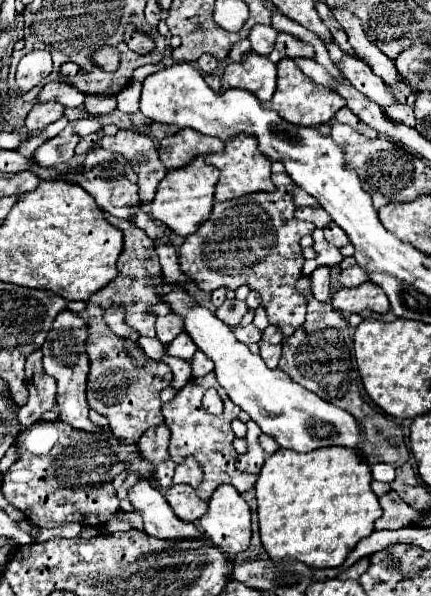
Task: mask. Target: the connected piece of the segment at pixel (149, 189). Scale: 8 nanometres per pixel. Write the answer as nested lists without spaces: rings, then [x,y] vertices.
[[[119,131],[113,137],[107,137],[107,135],[101,137],[99,145],[107,151],[121,153],[125,157],[125,161],[137,173],[137,187],[139,187],[141,205],[143,207],[149,205],[153,201],[159,179],[163,179],[167,173],[165,165],[161,163],[159,155],[157,155],[155,141],[145,133]]]

